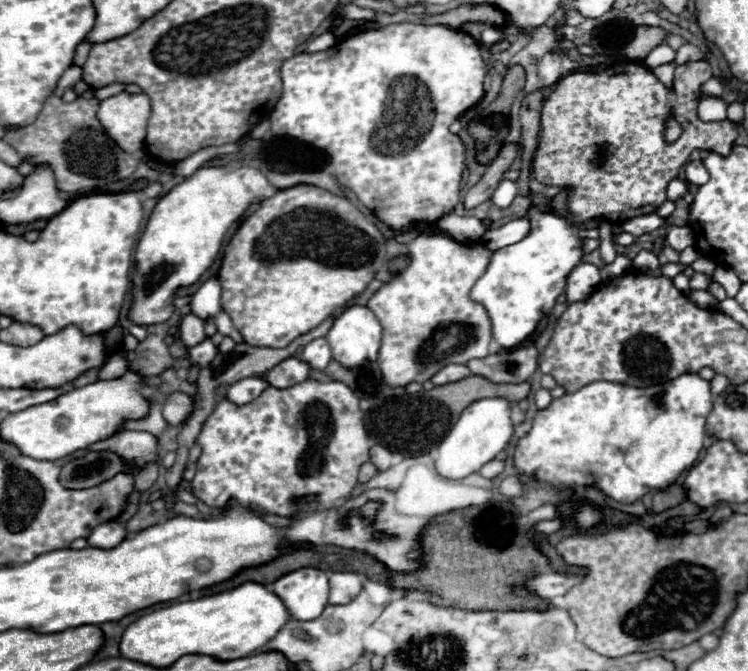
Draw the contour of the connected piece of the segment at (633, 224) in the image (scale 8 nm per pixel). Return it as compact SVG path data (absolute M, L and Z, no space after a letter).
M644 214L644 216L638 216L638 218L630 218L626 222L622 222L622 230L624 232L630 232L634 236L640 236L640 234L646 234L646 232L652 232L660 226L664 226L666 220L662 220L658 214Z

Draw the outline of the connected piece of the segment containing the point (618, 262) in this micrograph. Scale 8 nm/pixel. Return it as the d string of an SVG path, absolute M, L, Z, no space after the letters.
M618 254L618 258L612 264L606 264L600 272L602 272L602 278L608 280L614 276L622 276L630 266L632 266L632 260L626 254Z

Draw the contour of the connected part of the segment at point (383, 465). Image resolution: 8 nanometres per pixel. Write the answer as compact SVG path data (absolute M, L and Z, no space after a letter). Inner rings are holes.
M374 444L370 448L370 460L376 464L378 470L386 470L386 468L390 468L390 464L388 464L390 462L390 450L380 446L380 444Z

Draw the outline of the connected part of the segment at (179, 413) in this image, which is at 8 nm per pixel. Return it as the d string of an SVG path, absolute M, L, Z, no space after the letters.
M180 392L170 394L168 400L166 400L166 404L164 404L164 408L162 408L162 414L164 414L166 422L168 422L170 426L182 424L184 418L186 418L186 416L190 414L190 410L192 410L192 402L194 402L194 400L192 400L190 396L186 396L186 394L180 394Z

